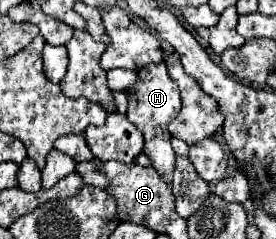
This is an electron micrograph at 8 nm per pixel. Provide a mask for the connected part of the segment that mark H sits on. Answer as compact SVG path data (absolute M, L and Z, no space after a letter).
M148 64L144 68L140 68L138 72L138 82L128 90L128 120L138 126L144 134L144 154L150 158L152 166L156 168L156 172L162 176L164 182L172 182L172 172L176 166L176 154L170 146L170 132L168 132L168 124L178 116L180 112L180 90L176 86L176 82L172 82L168 78L166 72L166 64Z

